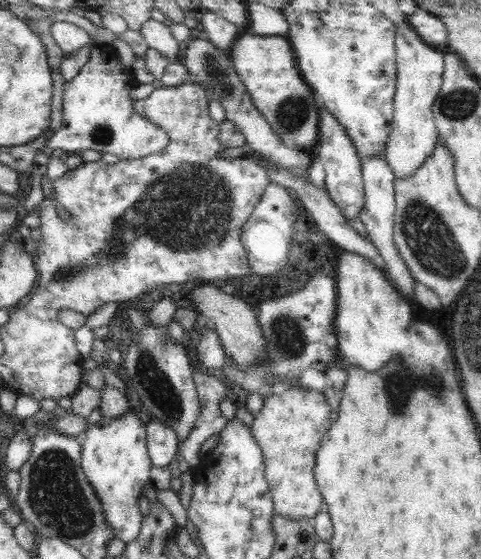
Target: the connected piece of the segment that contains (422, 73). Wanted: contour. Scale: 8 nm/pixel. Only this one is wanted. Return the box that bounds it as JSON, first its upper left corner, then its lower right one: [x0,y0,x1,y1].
[384,20,443,178]

